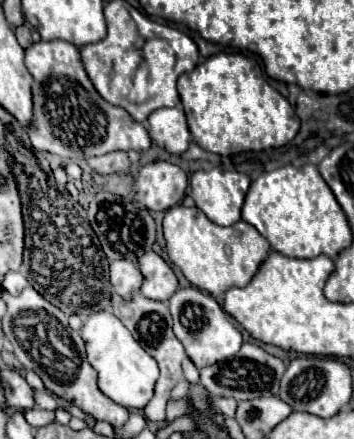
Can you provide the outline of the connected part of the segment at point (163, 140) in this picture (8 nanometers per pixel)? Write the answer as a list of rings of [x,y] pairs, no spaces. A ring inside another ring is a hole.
[[[181,106],[159,108],[147,118],[147,122],[149,136],[159,148],[171,154],[183,154],[189,148],[191,132]]]

